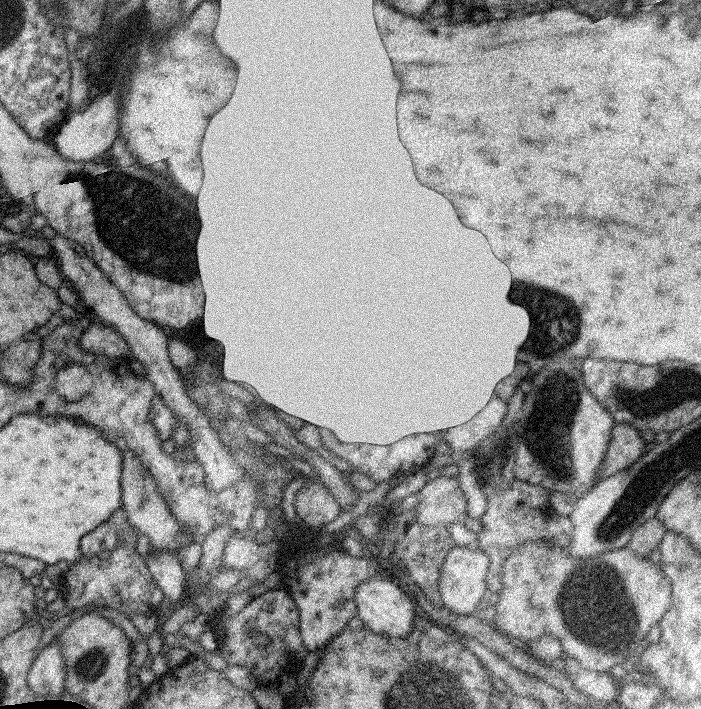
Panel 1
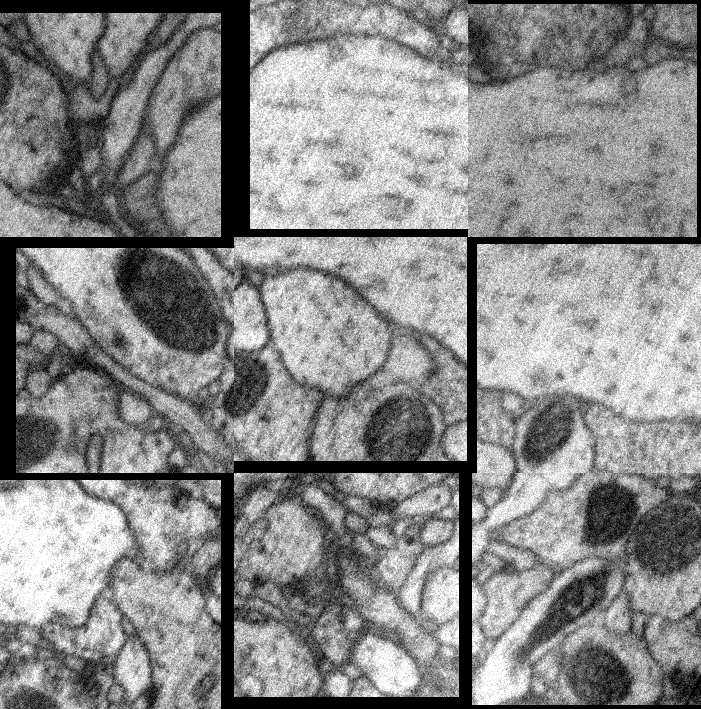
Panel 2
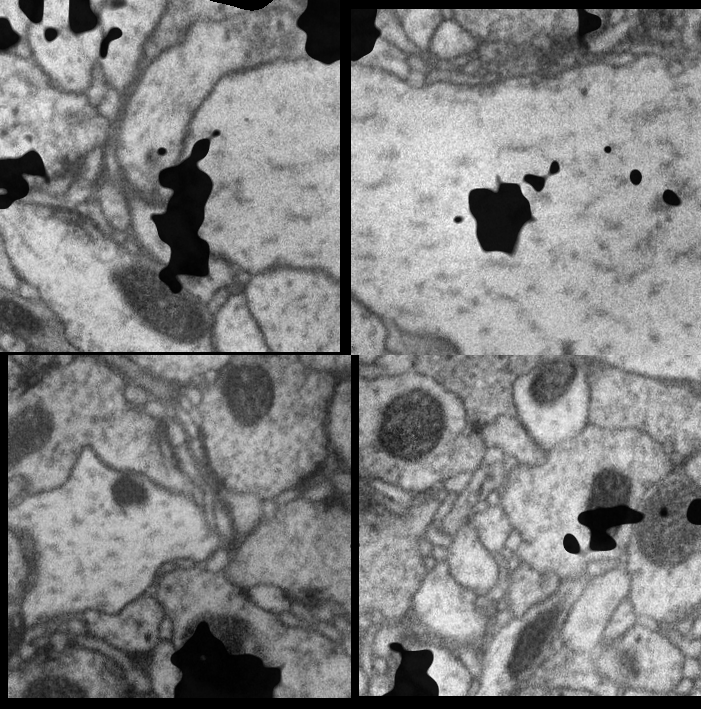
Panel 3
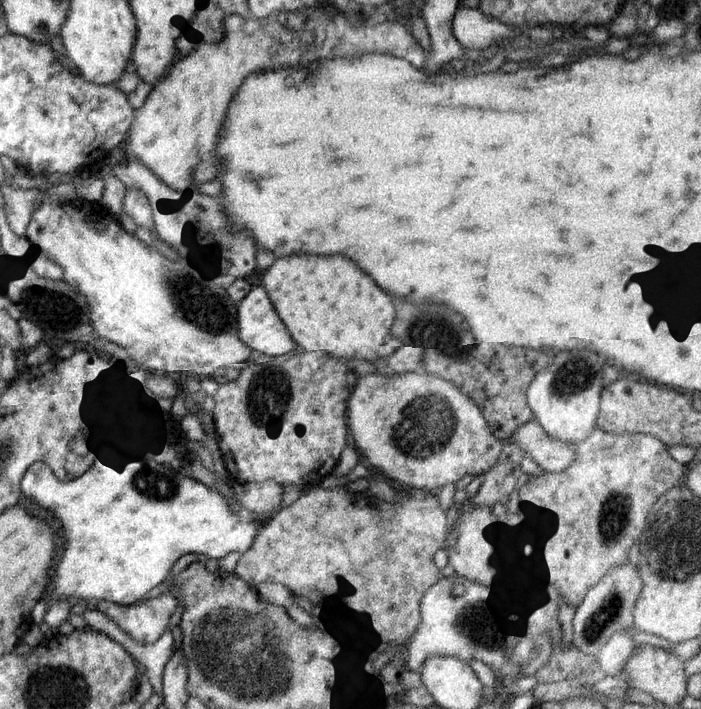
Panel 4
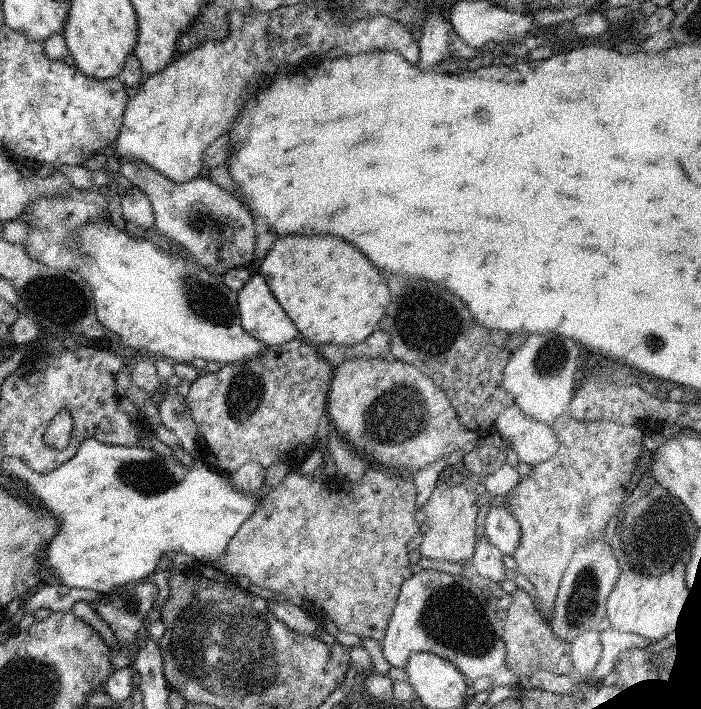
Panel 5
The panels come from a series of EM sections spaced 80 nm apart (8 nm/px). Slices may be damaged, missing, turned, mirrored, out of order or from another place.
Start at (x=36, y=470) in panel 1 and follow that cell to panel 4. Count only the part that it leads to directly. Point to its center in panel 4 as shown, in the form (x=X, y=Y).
(x=126, y=523)

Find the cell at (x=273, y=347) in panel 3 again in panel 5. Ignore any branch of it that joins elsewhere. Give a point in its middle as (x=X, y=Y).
(x=333, y=293)

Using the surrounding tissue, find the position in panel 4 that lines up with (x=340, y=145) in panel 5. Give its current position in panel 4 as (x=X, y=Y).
(x=341, y=155)

